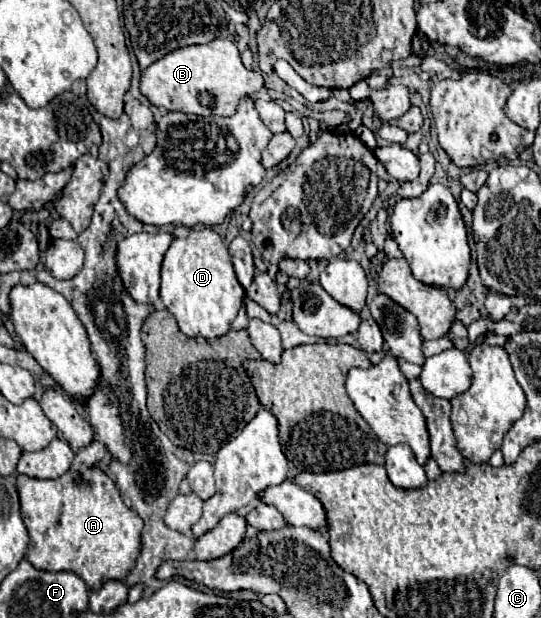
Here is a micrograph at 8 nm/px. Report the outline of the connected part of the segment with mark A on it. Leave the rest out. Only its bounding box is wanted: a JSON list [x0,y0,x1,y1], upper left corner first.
[17,468,143,590]

